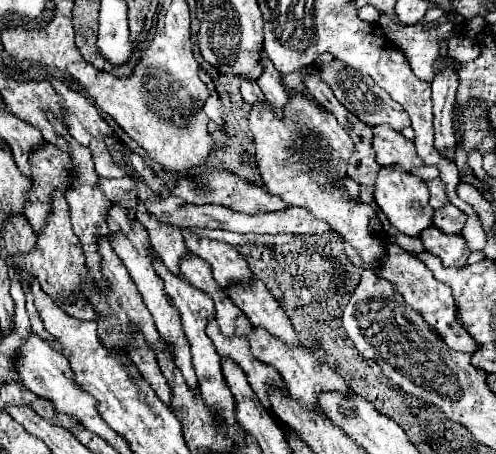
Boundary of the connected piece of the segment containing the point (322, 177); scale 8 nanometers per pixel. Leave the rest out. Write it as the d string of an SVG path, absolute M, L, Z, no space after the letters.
M302 96L290 98L284 116L284 120L276 118L268 102L252 106L250 112L250 130L256 142L256 164L266 190L280 196L286 204L308 208L316 218L328 222L358 250L362 260L370 264L372 270L378 270L380 260L386 256L386 248L380 236L372 236L368 232L370 218L376 216L374 208L348 200L342 190L334 188L330 182L332 178L342 178L346 174L346 164L352 154L352 138L336 122L334 114L322 114Z

